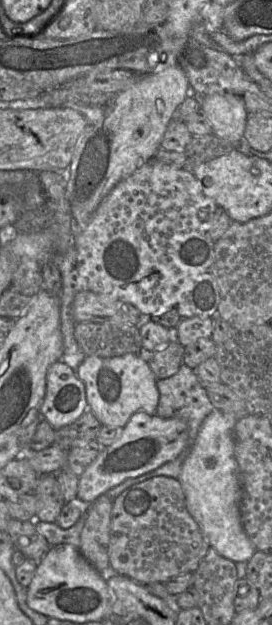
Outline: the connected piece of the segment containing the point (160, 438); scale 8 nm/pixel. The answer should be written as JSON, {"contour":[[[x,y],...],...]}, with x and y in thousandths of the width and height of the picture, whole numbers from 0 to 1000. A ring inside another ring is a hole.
{"contour":[[[533,659],[496,661],[452,685],[438,702],[382,717],[353,734],[290,762],[283,798],[294,805],[331,806],[368,792],[445,774],[474,765],[496,765],[555,755],[599,742],[643,734],[684,715],[691,706],[691,680],[662,669],[596,669]]]}

